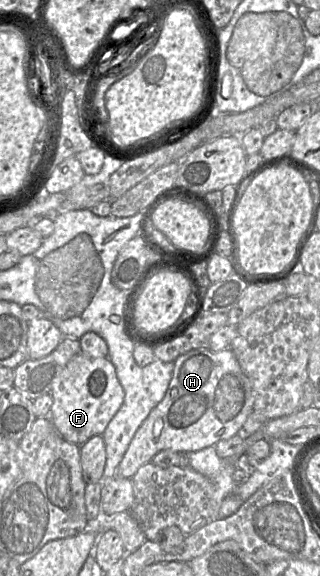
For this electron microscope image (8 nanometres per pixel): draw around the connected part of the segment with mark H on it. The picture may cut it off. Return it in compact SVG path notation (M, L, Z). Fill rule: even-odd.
M200 348L182 354L174 361L172 378L163 399L151 410L136 431L118 466L117 475L131 478L142 465L151 462L153 457L164 449L190 453L228 440L241 433L242 426L252 412L251 382L230 348L221 351Z

